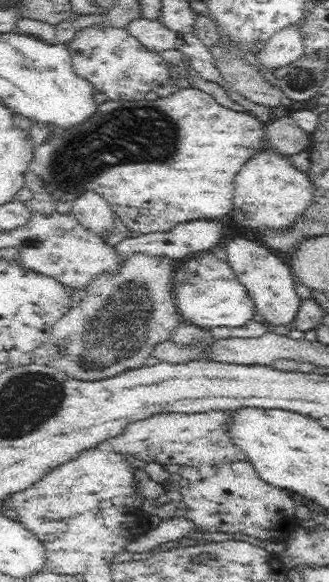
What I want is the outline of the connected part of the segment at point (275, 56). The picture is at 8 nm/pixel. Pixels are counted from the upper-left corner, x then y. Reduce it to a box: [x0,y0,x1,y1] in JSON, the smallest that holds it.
[257,24,304,69]

